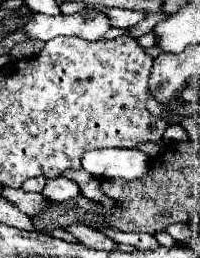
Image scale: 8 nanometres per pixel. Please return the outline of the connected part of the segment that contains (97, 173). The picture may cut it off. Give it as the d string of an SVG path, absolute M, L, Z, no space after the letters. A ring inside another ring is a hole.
M100 149L84 153L82 167L98 179L138 179L148 173L150 157L138 149Z

